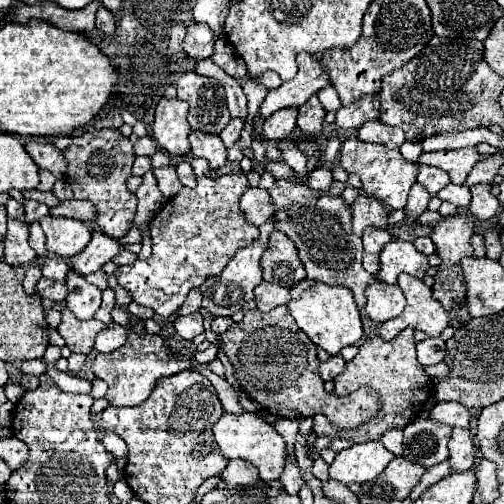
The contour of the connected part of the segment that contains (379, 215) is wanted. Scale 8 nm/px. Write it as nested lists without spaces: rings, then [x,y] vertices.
[[[360,194],[358,200],[352,204],[354,216],[352,216],[352,226],[354,226],[354,234],[362,236],[366,226],[374,226],[374,228],[388,228],[388,208],[366,194]]]

